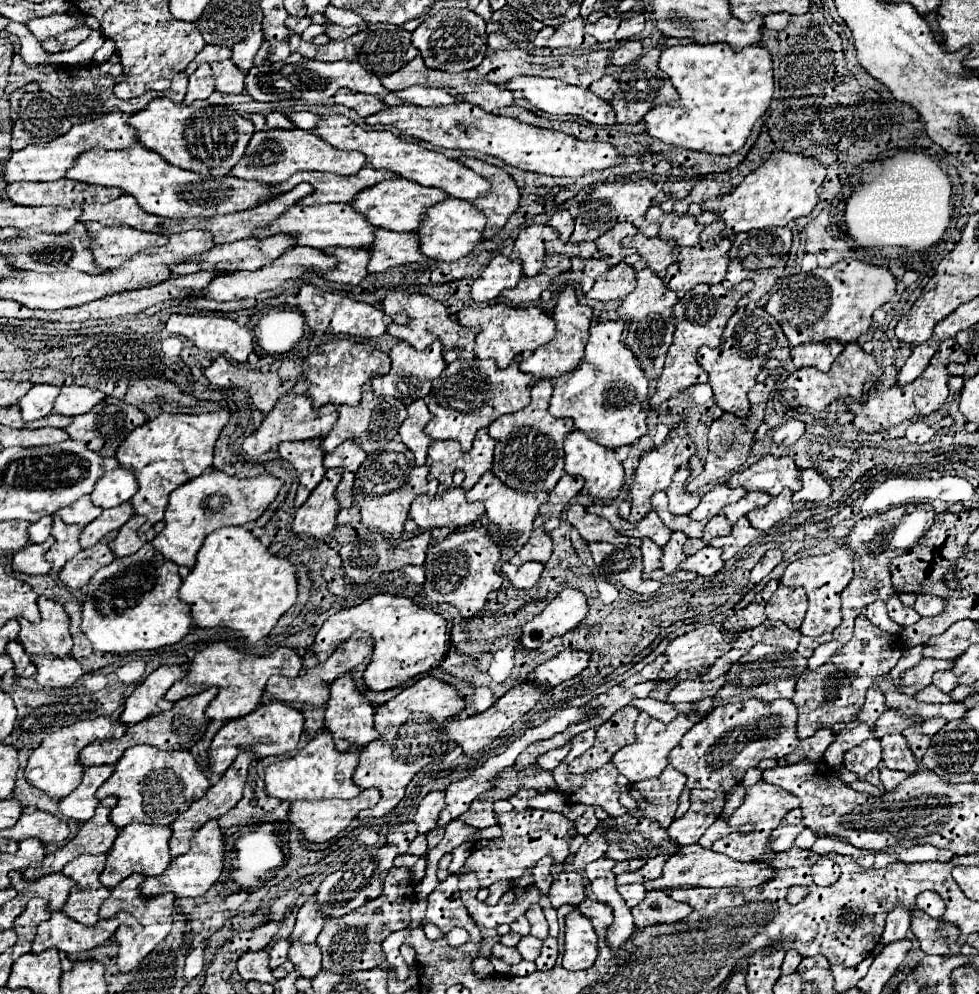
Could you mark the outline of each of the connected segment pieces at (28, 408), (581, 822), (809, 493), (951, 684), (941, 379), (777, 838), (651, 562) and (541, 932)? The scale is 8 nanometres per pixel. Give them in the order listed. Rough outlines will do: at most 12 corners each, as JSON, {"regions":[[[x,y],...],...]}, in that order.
{"regions":[[[35,384],[19,400],[23,422],[47,416],[57,386]],[[587,806],[585,814],[575,824],[577,834],[591,834],[599,820],[594,807]],[[815,470],[801,472],[797,500],[825,500],[831,486]],[[935,672],[933,684],[943,692],[951,692],[955,688],[955,674]],[[945,366],[851,402],[857,430],[873,434],[933,414],[949,396]],[[803,824],[779,826],[771,834],[775,852],[789,850]],[[643,540],[643,570],[647,574],[661,568],[661,548]],[[539,904],[527,910],[531,934],[539,940],[545,940],[547,920]]]}

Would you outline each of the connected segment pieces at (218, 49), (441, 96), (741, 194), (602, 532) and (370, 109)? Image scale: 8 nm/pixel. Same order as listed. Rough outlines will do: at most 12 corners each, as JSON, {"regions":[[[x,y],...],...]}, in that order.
{"regions":[[[205,46],[185,68],[193,74],[201,64],[211,64],[231,56],[229,48]],[[405,88],[399,96],[407,104],[445,106],[457,96],[445,88]],[[773,152],[703,202],[725,236],[787,226],[817,204],[825,168]],[[579,504],[567,508],[567,520],[585,542],[620,543],[605,518]],[[341,88],[335,104],[355,110],[359,116],[375,114],[387,104],[373,94]]]}

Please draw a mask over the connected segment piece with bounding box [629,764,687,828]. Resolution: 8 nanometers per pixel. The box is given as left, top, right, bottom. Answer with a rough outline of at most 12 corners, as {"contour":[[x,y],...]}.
{"contour":[[669,764],[657,780],[631,784],[647,818],[669,828],[687,778]]}

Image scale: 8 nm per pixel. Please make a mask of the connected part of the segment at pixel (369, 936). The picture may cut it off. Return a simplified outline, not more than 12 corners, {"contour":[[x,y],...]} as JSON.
{"contour":[[393,867],[377,912],[329,922],[317,946],[337,974],[383,966],[381,942],[411,922],[409,869]]}

